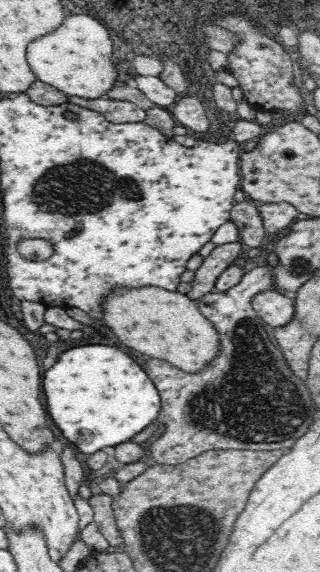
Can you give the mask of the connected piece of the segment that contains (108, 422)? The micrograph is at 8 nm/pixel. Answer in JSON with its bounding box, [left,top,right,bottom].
[43,344,161,454]

